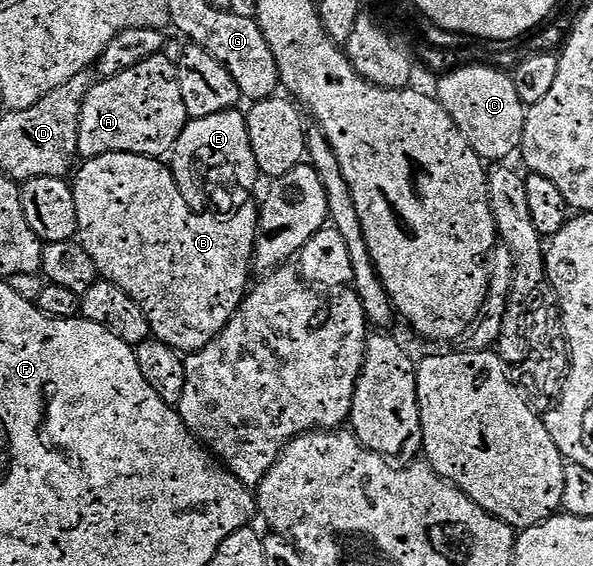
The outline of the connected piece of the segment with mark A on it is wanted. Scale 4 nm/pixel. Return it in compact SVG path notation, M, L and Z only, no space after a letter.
M159 52L143 57L143 62L114 74L111 78L95 81L82 102L82 112L78 121L78 154L93 156L96 154L111 154L112 152L128 152L129 154L146 154L150 158L161 159L162 154L169 155L182 129L188 121L186 100L182 95L180 70L173 61L165 58L166 54Z

